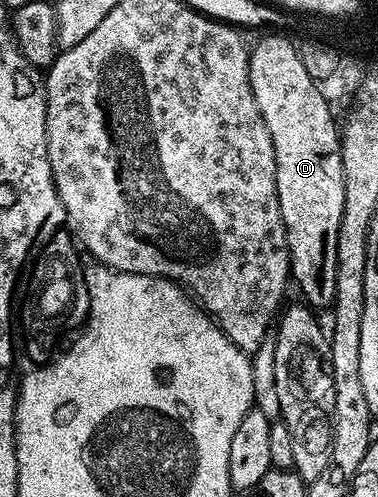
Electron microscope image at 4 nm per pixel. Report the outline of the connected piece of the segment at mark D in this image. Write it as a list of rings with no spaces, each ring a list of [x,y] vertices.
[[[263,37],[254,46],[253,44],[249,49],[249,83],[253,87],[253,99],[257,99],[257,107],[261,111],[261,119],[265,119],[265,127],[269,127],[269,139],[273,139],[273,151],[275,152],[275,170],[277,171],[277,199],[279,200],[279,206],[281,207],[281,219],[283,220],[283,226],[287,232],[287,249],[291,253],[291,277],[299,284],[299,289],[303,292],[302,300],[306,302],[312,310],[320,311],[319,309],[330,310],[335,303],[335,288],[337,287],[337,231],[341,231],[341,211],[345,211],[345,179],[343,178],[343,164],[341,163],[341,133],[337,128],[337,121],[335,125],[335,117],[331,114],[331,105],[323,98],[323,93],[317,82],[311,78],[309,71],[305,71],[305,63],[301,63],[301,55],[297,45],[294,45],[287,37]]]

